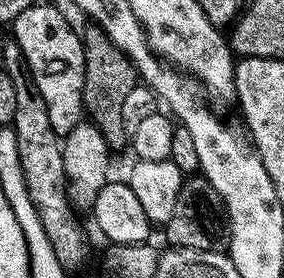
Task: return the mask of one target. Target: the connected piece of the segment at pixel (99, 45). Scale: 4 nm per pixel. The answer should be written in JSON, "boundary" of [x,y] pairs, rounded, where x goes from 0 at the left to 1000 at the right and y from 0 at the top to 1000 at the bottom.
{"boundary":[[[327,90],[285,101],[289,173],[296,176],[296,219],[303,259],[296,263],[296,335],[289,338],[289,381],[313,439],[338,446],[352,478],[380,507],[394,536],[447,525],[451,464],[437,450],[437,360],[468,313],[489,309],[486,255],[472,227],[380,129]]]}

